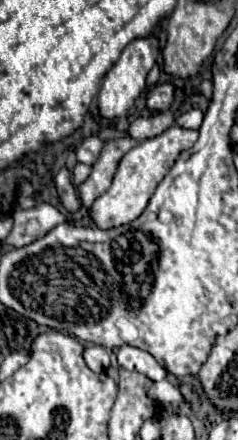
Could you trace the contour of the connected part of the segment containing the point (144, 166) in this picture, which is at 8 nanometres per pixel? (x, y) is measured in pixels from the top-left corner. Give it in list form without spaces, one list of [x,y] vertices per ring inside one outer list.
[[[173,125],[165,133],[151,137],[151,139],[145,139],[143,143],[139,143],[137,147],[127,151],[123,155],[123,159],[119,161],[119,167],[117,167],[117,173],[115,173],[111,187],[101,197],[97,197],[91,205],[91,209],[87,211],[89,217],[93,219],[93,227],[113,229],[113,227],[121,227],[121,225],[135,221],[145,211],[145,207],[147,207],[153,191],[157,189],[157,185],[163,181],[163,177],[173,167],[177,155],[183,149],[191,149],[195,145],[197,137],[199,137],[197,131]]]

